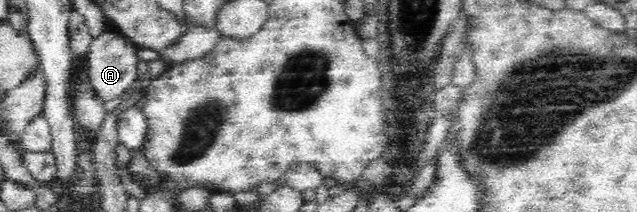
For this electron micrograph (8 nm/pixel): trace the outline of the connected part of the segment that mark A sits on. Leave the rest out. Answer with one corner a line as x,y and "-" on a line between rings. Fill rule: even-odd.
105,31
95,37
87,54
89,86
93,88
95,97
105,102
119,98
127,89
134,88
137,85
137,62
136,49
119,33

